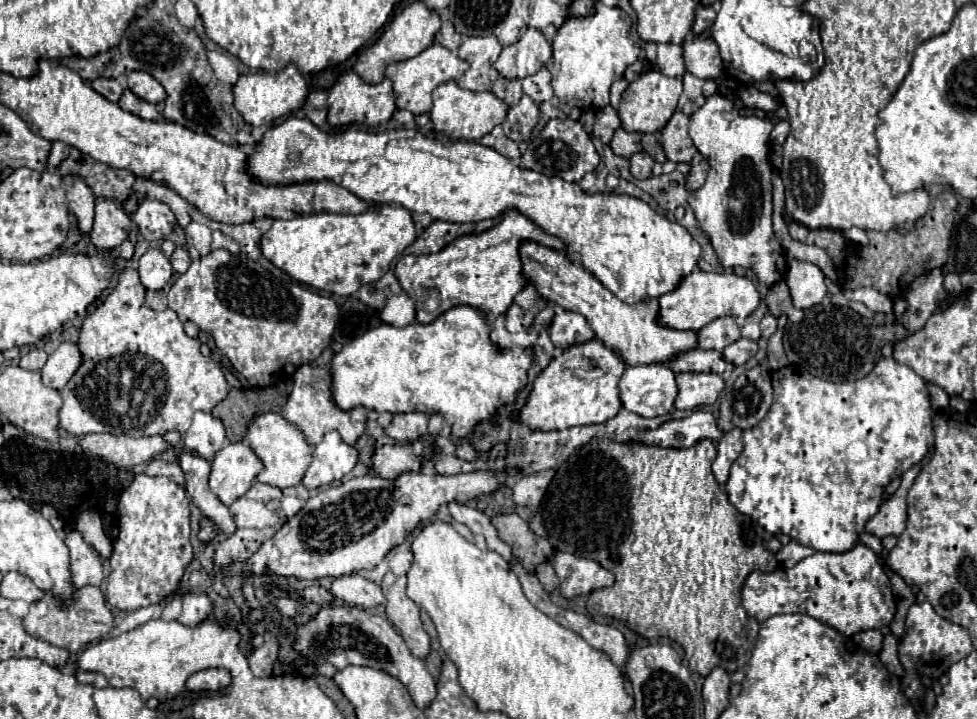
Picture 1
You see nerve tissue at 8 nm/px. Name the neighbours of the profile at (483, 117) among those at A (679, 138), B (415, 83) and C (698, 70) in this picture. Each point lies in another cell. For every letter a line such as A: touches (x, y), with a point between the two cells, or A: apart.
A: apart
B: touches (434, 89)
C: apart

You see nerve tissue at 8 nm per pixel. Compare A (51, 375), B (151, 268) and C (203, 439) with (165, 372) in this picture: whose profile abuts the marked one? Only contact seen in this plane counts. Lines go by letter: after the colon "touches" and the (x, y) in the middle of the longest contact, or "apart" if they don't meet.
A: touches (76, 368)
B: touches (140, 281)
C: touches (192, 418)

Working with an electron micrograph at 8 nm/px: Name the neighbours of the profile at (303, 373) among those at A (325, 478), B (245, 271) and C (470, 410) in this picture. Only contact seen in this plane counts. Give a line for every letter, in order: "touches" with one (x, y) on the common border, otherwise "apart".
A: touches (340, 437)
B: touches (298, 368)
C: touches (334, 402)

